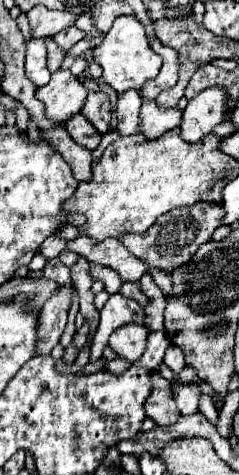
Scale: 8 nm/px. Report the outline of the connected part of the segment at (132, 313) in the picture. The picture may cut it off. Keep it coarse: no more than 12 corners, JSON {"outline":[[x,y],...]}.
{"outline":[[120,293],[100,313],[92,361],[108,345],[112,331],[126,323],[144,323],[144,309]]}

